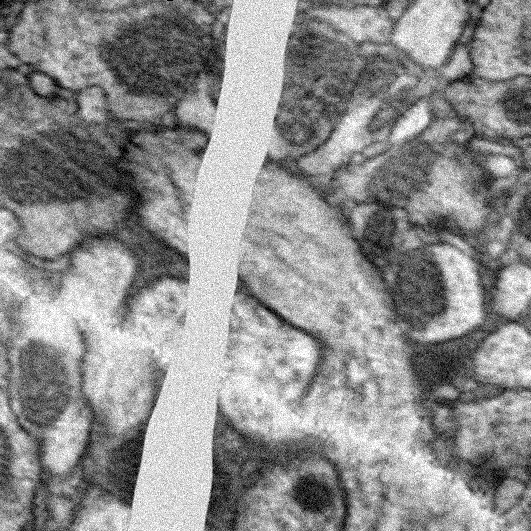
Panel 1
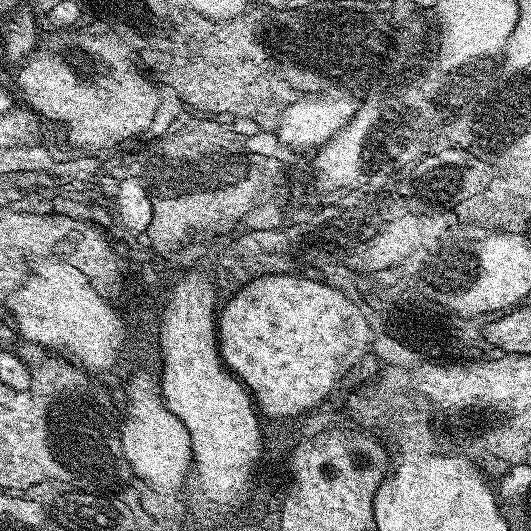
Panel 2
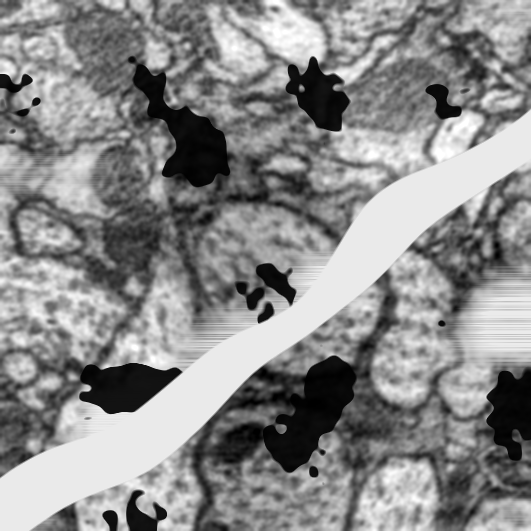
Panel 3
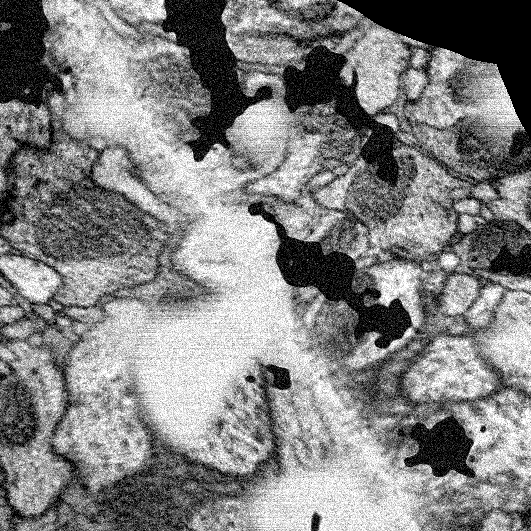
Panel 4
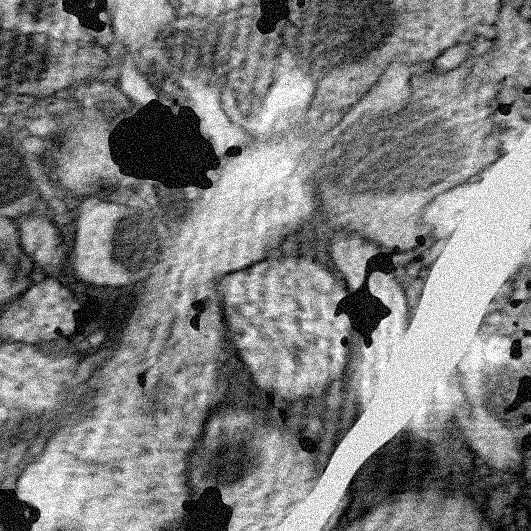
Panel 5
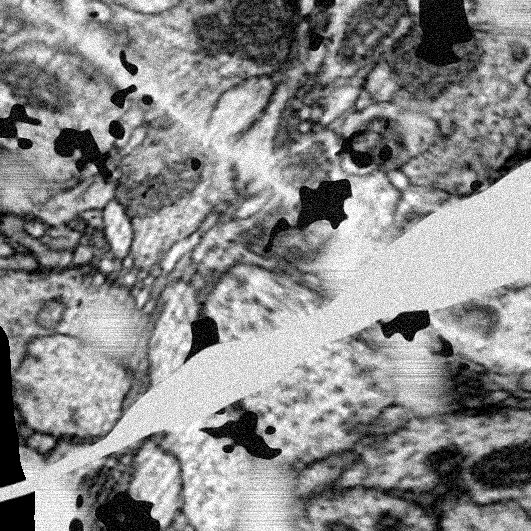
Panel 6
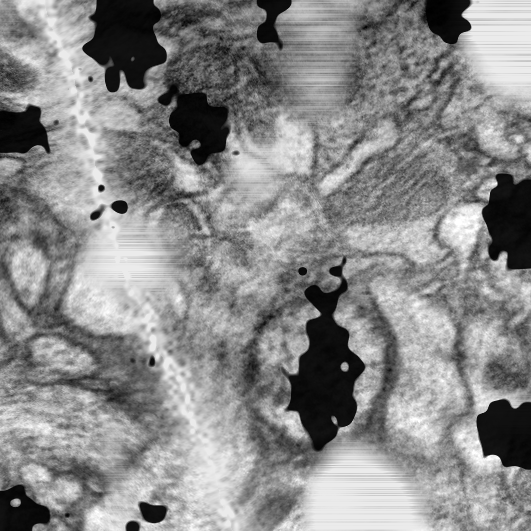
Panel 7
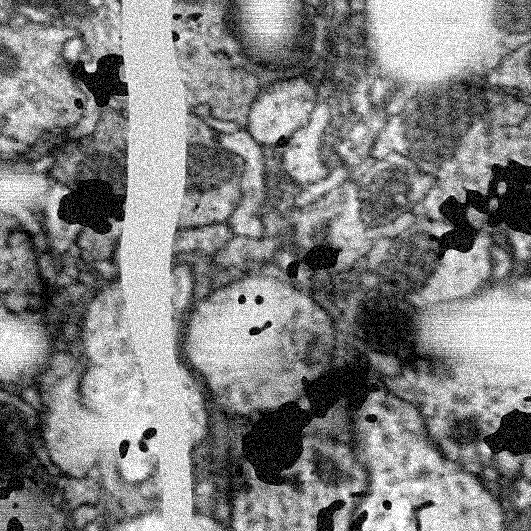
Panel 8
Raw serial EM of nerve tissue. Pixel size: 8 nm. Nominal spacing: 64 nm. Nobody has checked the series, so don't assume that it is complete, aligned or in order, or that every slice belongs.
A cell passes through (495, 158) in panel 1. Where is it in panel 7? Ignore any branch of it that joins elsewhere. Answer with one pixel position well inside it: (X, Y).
(5, 166)

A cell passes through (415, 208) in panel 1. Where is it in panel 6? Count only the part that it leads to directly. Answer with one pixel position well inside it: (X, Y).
(476, 89)

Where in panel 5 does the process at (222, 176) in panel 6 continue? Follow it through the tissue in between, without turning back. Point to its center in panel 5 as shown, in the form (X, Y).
(380, 173)

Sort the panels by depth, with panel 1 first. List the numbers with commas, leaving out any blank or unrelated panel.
1, 5, 4, 7, 3, 8, 2, 6

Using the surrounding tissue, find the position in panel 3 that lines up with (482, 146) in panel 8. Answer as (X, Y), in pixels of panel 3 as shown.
(66, 81)

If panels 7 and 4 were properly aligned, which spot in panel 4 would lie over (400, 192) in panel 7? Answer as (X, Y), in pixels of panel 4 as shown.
(89, 234)

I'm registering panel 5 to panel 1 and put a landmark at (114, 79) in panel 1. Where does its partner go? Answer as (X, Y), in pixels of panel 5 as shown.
(385, 46)

